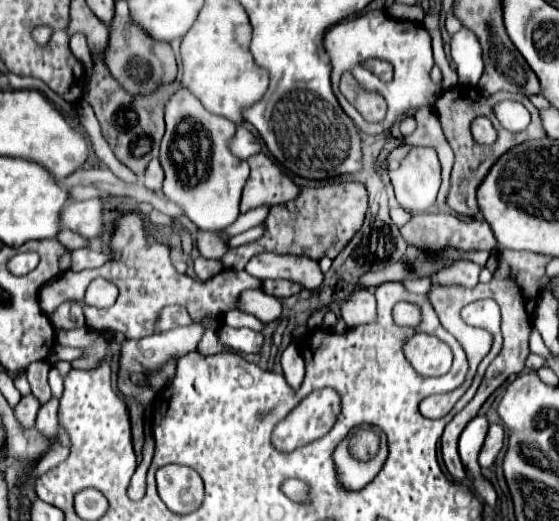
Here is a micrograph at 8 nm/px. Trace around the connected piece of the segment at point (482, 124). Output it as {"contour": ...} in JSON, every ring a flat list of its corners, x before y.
{"contour":[[475,118,471,132,473,132,473,138,477,138,477,142,481,144,493,144,497,138,497,132,487,118]]}

